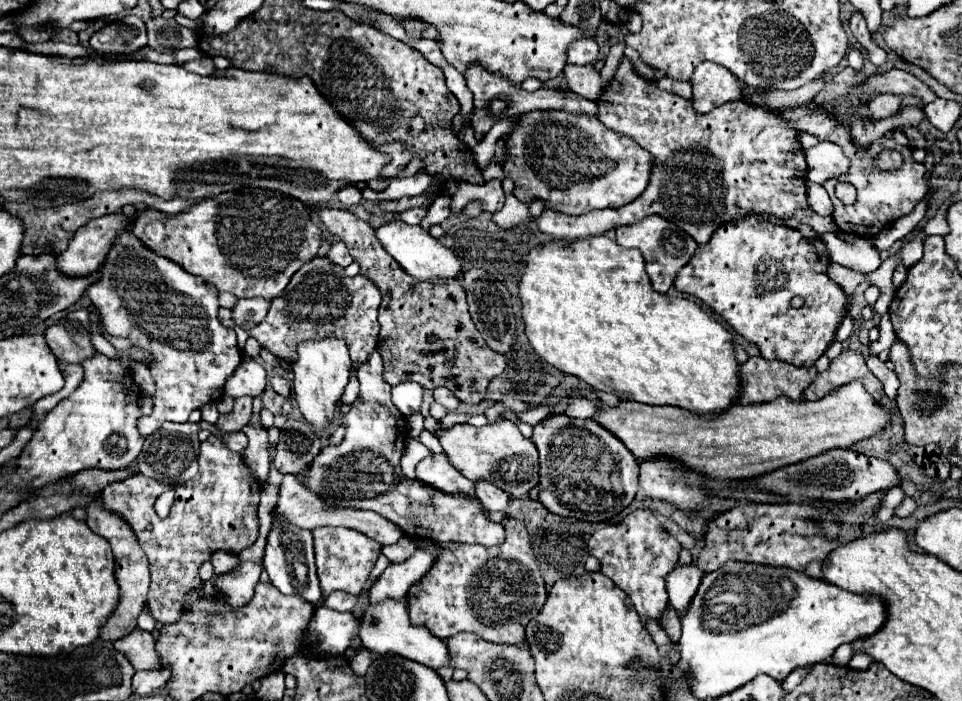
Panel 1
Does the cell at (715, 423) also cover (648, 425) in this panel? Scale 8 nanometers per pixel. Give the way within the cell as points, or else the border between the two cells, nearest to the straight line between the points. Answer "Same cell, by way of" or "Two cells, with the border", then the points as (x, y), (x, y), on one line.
Same cell, by way of (681, 426)

